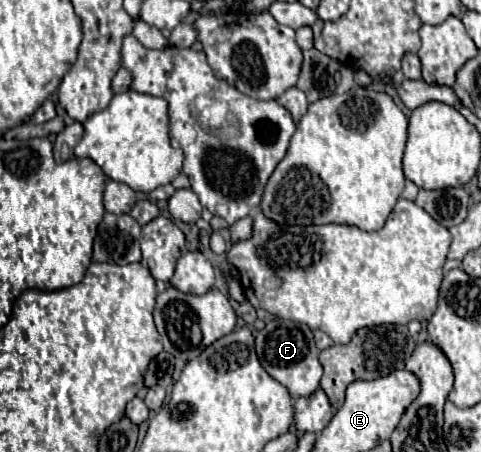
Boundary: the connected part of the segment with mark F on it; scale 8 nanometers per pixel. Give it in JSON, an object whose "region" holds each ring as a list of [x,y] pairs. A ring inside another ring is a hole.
{"region":[[[281,318],[269,322],[261,332],[257,332],[255,352],[257,352],[259,362],[265,368],[265,372],[271,378],[275,378],[277,382],[281,382],[289,390],[291,398],[311,396],[311,392],[315,392],[319,388],[323,368],[319,364],[319,350],[315,346],[313,332],[305,324],[281,320]]]}

